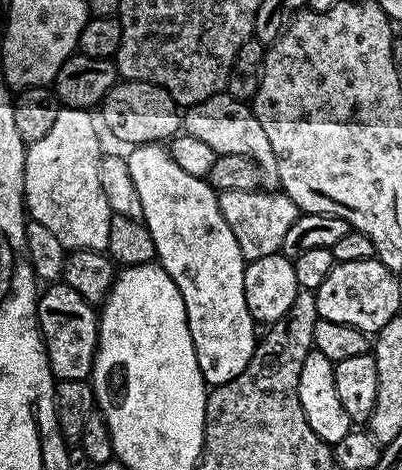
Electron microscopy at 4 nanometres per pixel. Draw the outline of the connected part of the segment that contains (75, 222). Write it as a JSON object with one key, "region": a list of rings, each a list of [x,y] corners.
{"region":[[[60,106],[53,126],[49,128],[49,133],[45,133],[45,137],[41,137],[41,141],[33,141],[32,143],[26,144],[25,185],[23,186],[23,202],[25,204],[26,214],[34,222],[45,225],[45,229],[49,229],[49,233],[53,233],[53,237],[57,237],[57,241],[61,241],[61,245],[67,248],[68,252],[80,251],[81,249],[93,249],[94,251],[106,252],[107,246],[109,245],[109,225],[111,224],[113,212],[109,201],[105,201],[105,193],[101,189],[101,177],[99,176],[99,160],[101,158],[101,150],[99,151],[99,131],[101,135],[101,127],[97,122],[96,116],[94,119],[91,115],[94,114],[88,109]]]}

